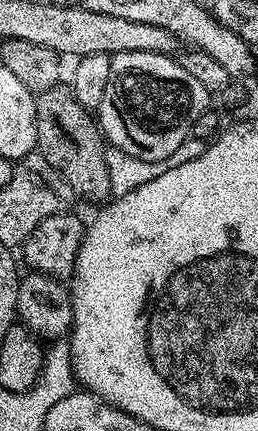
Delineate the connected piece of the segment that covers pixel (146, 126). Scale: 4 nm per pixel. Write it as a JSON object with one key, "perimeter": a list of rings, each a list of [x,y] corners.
{"perimeter":[[[122,52],[111,55],[110,80],[102,96],[98,111],[98,125],[107,141],[126,152],[129,159],[135,160],[139,154],[164,154],[169,160],[178,148],[189,141],[194,120],[209,109],[210,95],[207,88],[198,84],[186,68],[180,66],[175,57],[152,52]]]}

